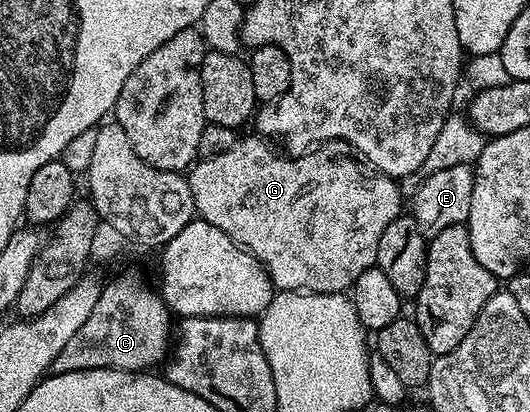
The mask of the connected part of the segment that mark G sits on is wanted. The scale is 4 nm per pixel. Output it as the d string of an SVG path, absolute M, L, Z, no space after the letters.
M250 135L244 140L236 139L225 154L202 157L190 169L187 185L198 219L217 226L240 248L252 252L271 275L276 289L312 294L346 293L365 270L376 267L381 233L404 211L403 196L395 185L398 183L356 159L351 145L343 140L329 140L292 158L287 154L278 156L266 139Z

